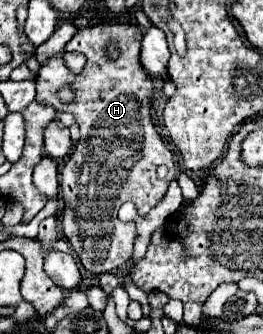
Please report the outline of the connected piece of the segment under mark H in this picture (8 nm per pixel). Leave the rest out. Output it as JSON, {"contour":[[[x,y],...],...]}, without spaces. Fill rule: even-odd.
{"contour":[[[104,23],[98,27],[78,29],[76,35],[66,43],[64,51],[78,51],[78,53],[86,55],[88,63],[84,67],[84,73],[72,75],[64,67],[62,53],[58,53],[40,65],[40,71],[36,75],[38,103],[52,105],[56,111],[74,113],[74,117],[80,125],[80,141],[72,149],[72,155],[68,157],[68,161],[62,169],[62,179],[60,179],[62,197],[64,197],[62,231],[64,231],[64,237],[70,241],[72,249],[76,251],[80,263],[94,275],[112,273],[112,271],[120,269],[132,257],[136,225],[118,221],[120,205],[126,201],[132,201],[138,209],[138,215],[146,215],[164,197],[168,183],[172,179],[177,179],[179,175],[172,152],[165,143],[162,143],[162,139],[156,133],[156,127],[152,125],[152,119],[150,119],[152,81],[142,71],[142,65],[138,59],[140,41],[142,41],[142,29],[138,25],[130,25],[130,23]],[[114,41],[120,47],[120,57],[116,61],[110,61],[106,57],[106,47],[108,47],[108,43],[114,43]],[[64,85],[74,87],[74,101],[70,101],[70,103],[62,103],[56,95]]]}

